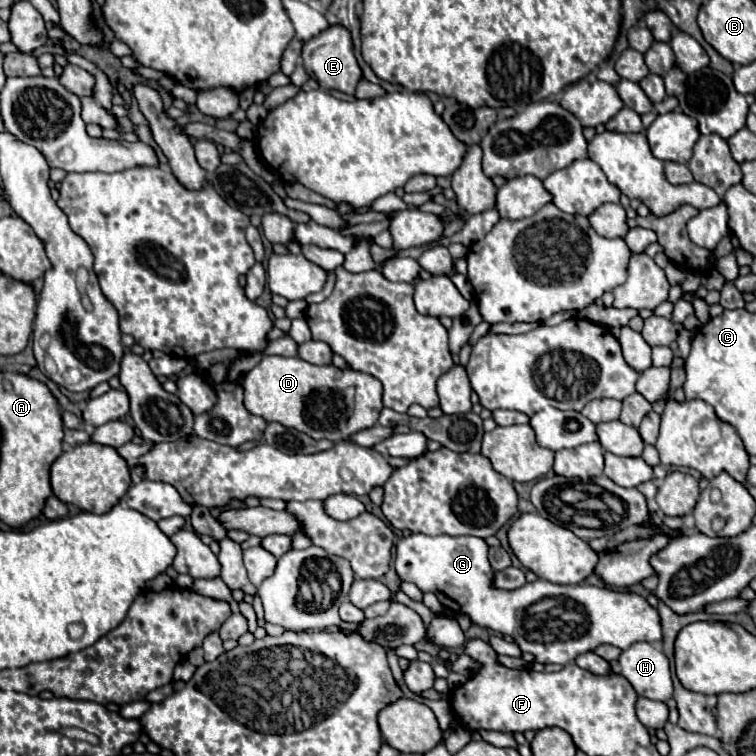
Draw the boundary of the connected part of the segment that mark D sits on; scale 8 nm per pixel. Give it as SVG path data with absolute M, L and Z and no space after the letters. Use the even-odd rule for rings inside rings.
M265 355L263 361L243 377L243 387L245 407L249 413L259 415L265 421L277 421L283 427L293 427L313 439L347 439L361 429L373 427L383 409L383 385L373 375L351 371L349 367L339 369L335 365L313 365L299 357ZM309 409L315 413L315 419L309 415Z

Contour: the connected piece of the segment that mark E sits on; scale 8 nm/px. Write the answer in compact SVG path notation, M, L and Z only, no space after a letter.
M331 25L325 31L321 31L319 35L305 41L301 57L303 57L303 67L307 75L311 75L323 89L335 89L335 91L353 95L355 85L361 79L361 69L353 53L351 33L343 25Z

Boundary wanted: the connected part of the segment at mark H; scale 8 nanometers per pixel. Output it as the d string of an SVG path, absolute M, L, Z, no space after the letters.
M645 641L633 643L621 653L619 669L639 697L667 701L673 695L669 659L659 645Z

